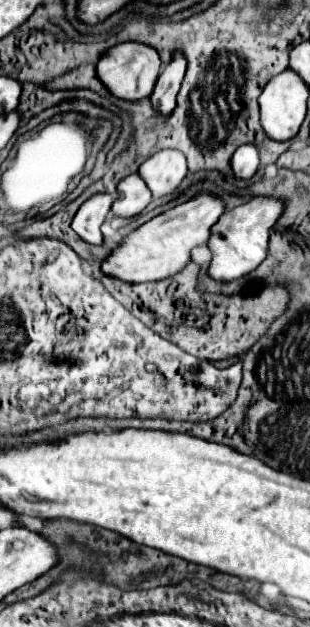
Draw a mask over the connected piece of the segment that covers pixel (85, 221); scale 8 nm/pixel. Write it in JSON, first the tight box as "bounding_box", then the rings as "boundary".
{"bounding_box":[71,194,113,244],"boundary":[[[93,194],[87,202],[81,204],[77,210],[71,228],[89,244],[101,244],[101,224],[111,210],[113,196],[111,194]]]}

